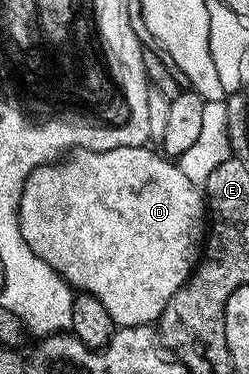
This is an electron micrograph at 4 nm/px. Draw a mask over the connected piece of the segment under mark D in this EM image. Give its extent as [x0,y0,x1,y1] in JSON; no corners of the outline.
[18,145,208,328]

